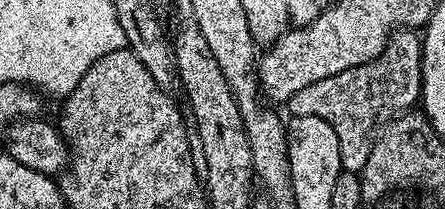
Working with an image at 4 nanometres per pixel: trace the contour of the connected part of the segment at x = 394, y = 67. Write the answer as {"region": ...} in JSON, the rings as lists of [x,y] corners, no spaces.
{"region":[[[404,29],[391,36],[386,49],[373,61],[345,69],[345,73],[333,73],[333,77],[325,77],[325,81],[313,81],[313,85],[293,93],[285,107],[291,115],[321,117],[321,121],[329,121],[333,133],[337,133],[343,170],[359,173],[369,161],[369,153],[373,153],[377,128],[408,114],[414,108],[411,106],[420,102],[422,90],[421,35],[418,30]]]}

